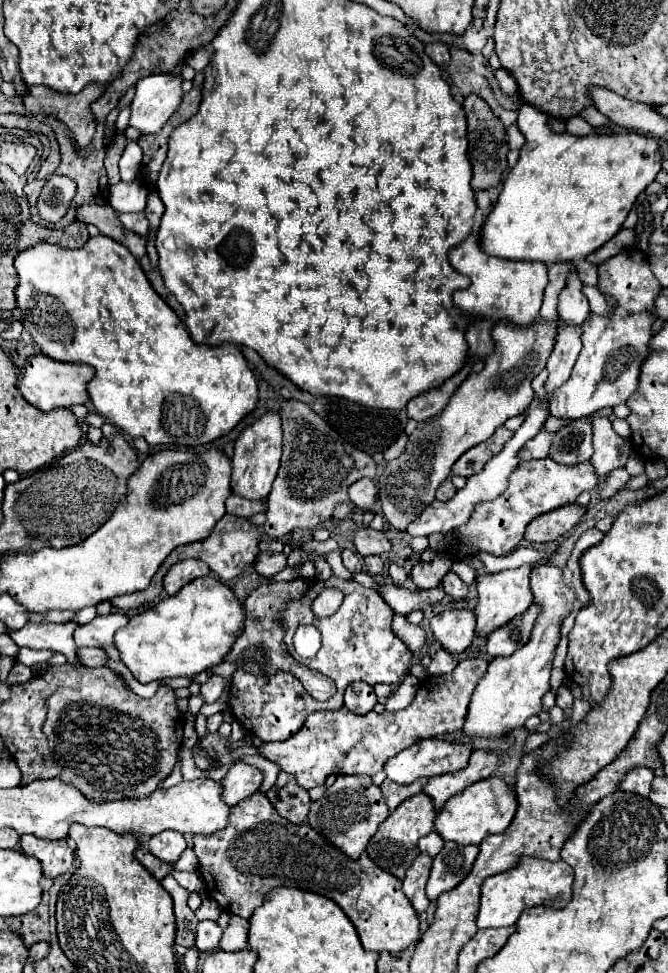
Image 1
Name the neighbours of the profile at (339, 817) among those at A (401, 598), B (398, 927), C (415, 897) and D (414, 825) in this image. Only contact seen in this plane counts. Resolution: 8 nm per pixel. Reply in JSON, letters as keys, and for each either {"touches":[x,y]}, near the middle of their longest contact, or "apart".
{"A":"apart","B":{"touches":[333,843]},"C":"apart","D":{"touches":[376,830]}}

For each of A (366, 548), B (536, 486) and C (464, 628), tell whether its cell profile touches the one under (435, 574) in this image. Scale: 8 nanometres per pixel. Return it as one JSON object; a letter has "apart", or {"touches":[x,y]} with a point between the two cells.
{"A":"apart","B":{"touches":[447,556]},"C":"apart"}

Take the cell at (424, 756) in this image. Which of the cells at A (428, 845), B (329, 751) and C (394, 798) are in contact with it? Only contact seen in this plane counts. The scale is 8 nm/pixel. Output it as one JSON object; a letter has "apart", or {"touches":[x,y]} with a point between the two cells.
{"A":"apart","B":{"touches":[409,747]},"C":{"touches":[405,784]}}

